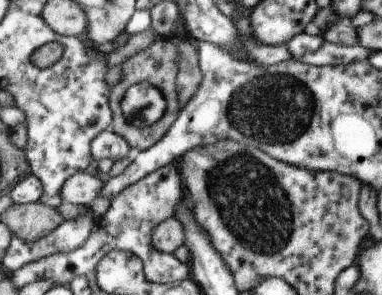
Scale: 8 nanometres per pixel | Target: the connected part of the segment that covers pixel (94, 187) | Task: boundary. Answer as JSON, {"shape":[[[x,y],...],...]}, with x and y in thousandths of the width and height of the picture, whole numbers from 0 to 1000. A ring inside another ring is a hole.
{"shape":[[[194,590],[188,603],[178,603],[162,631],[162,685],[173,692],[194,692],[194,698],[236,698],[236,685],[257,664],[257,651],[267,644],[262,610],[241,590]]]}

